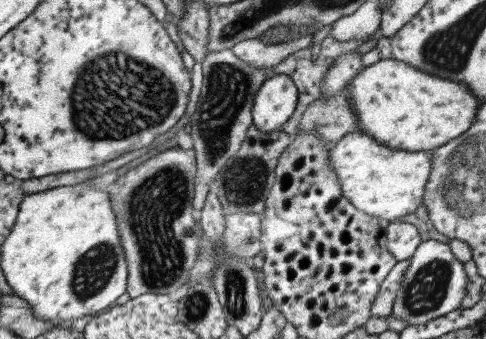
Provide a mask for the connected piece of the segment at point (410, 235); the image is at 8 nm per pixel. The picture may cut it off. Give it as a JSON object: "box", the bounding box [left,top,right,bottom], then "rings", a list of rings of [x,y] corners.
{"box":[385,221,423,261],"rings":[[[394,221],[385,228],[388,251],[397,261],[412,258],[417,246],[423,240],[418,229],[407,222]]]}

